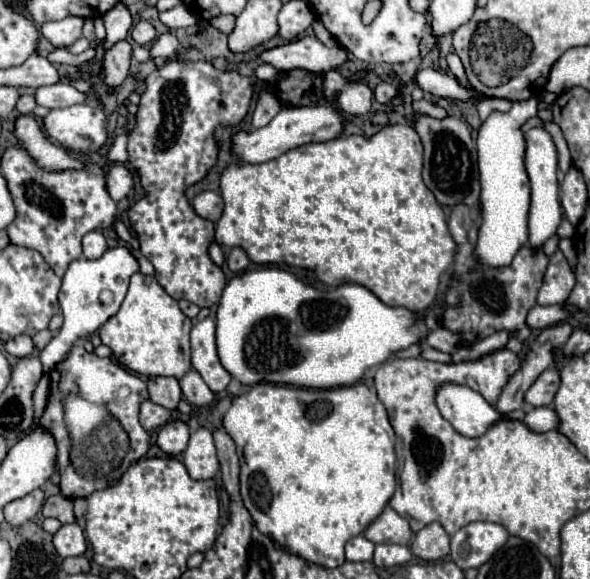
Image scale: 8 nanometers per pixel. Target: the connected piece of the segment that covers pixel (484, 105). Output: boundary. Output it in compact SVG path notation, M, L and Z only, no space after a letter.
M482 98L478 100L478 114L480 114L480 120L484 122L492 112L500 110L500 112L508 112L508 108L512 106L510 100L504 100L504 98Z

